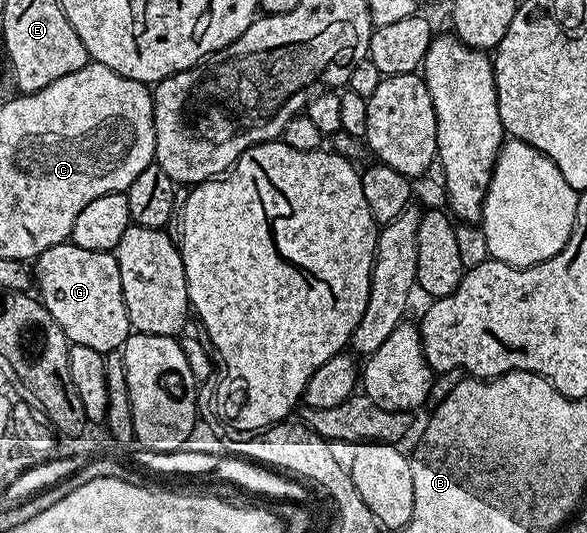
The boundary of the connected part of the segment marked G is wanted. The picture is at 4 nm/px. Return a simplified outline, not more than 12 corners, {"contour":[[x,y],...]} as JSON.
{"contour":[[56,244],[35,288],[70,344],[131,334],[113,252]]}

